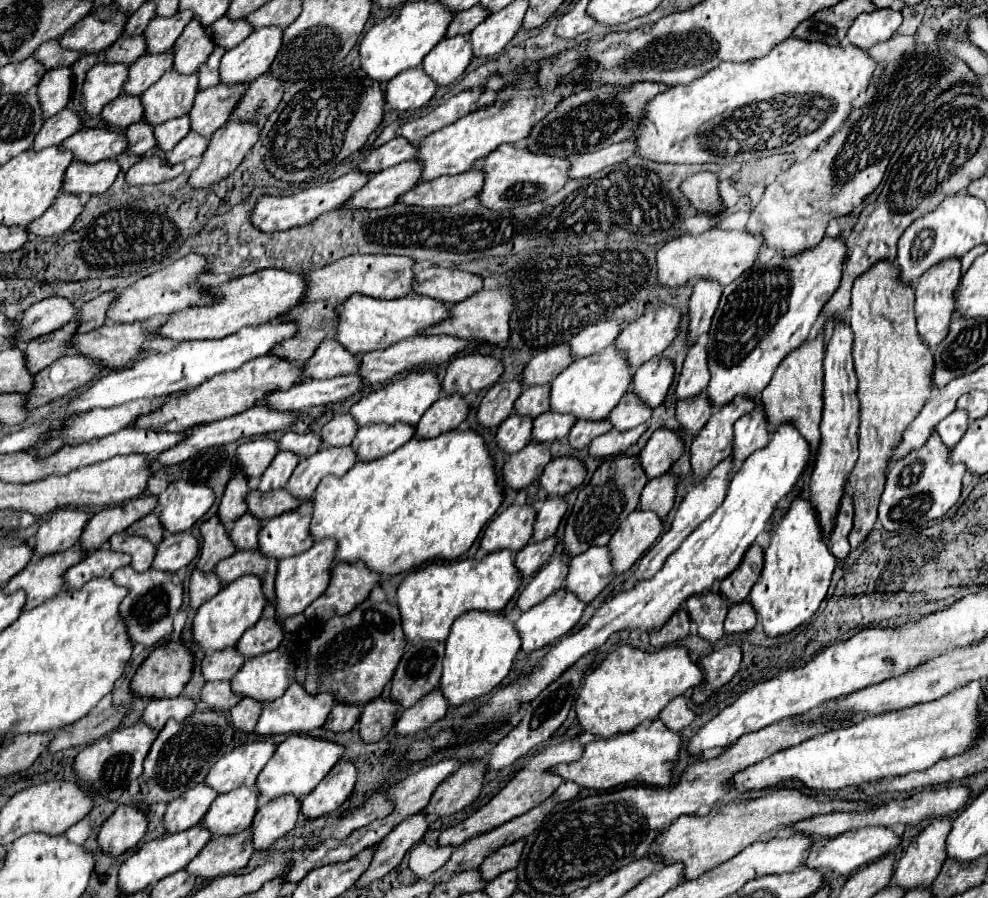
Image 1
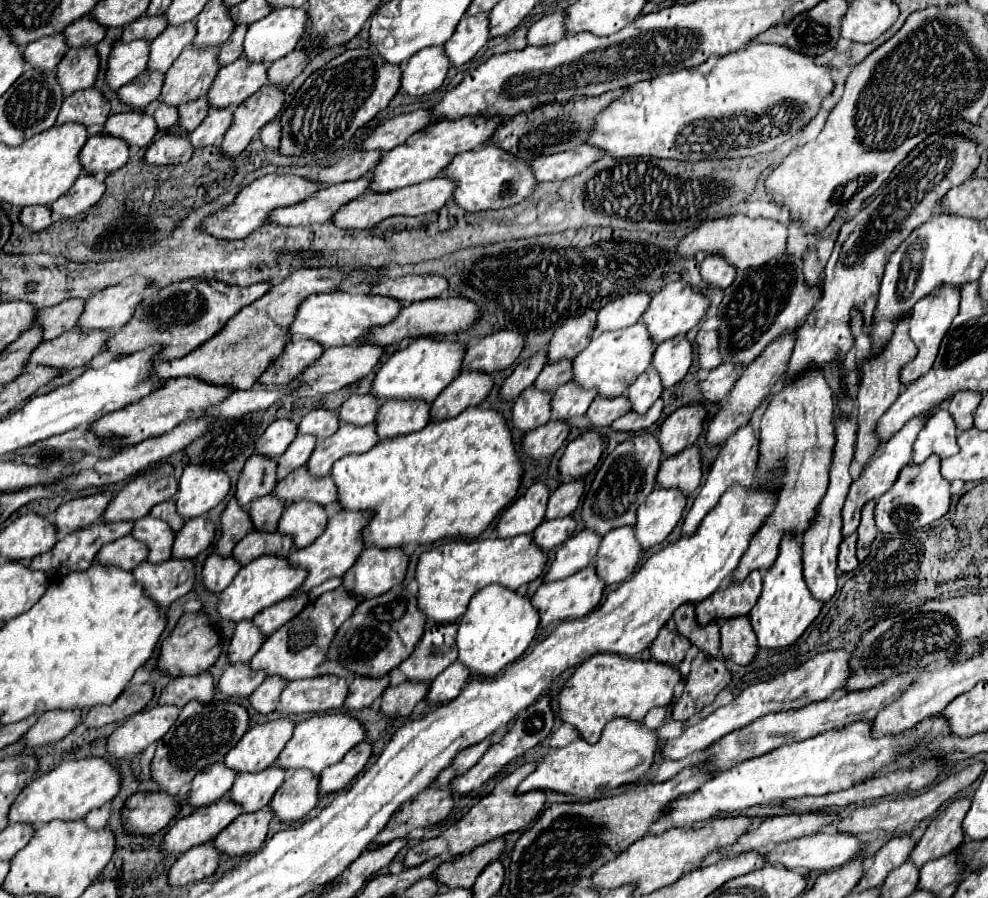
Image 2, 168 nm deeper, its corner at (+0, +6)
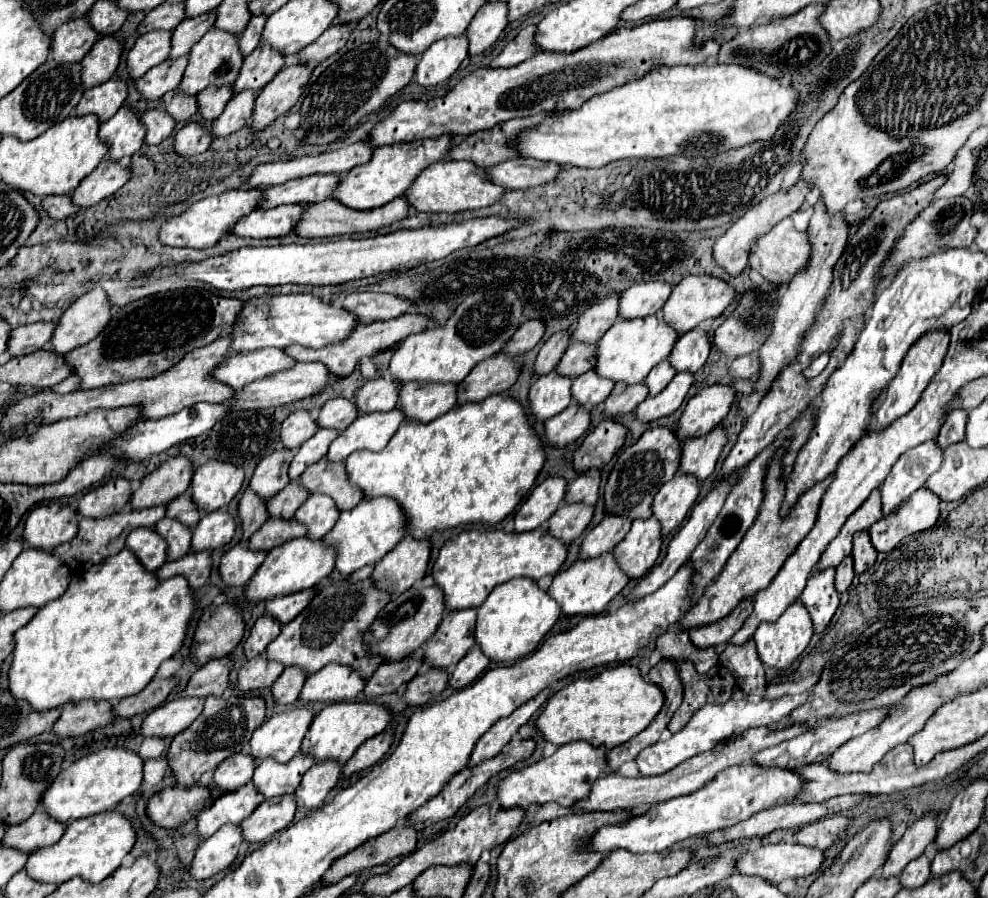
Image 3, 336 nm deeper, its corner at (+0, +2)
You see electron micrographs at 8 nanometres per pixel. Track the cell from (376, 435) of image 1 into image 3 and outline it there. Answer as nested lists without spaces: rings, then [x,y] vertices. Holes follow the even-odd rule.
[[[408,383],[400,387],[398,407],[406,421],[430,423],[448,413],[456,405],[456,385],[420,385]]]

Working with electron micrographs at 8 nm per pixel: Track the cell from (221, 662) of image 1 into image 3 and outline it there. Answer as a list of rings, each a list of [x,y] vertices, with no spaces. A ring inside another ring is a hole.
[[[268,615],[258,617],[256,623],[250,629],[248,639],[244,641],[244,655],[248,659],[262,655],[264,649],[268,647],[268,643],[272,643],[278,637],[278,633],[280,633],[280,623],[278,621],[274,621]]]

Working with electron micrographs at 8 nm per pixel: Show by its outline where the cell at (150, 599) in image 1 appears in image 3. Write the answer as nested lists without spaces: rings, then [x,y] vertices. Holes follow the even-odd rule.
[[[210,551],[188,553],[184,557],[176,559],[176,561],[168,561],[160,569],[156,569],[156,577],[158,579],[168,579],[168,577],[174,577],[174,575],[182,575],[188,581],[188,587],[192,591],[196,591],[210,577],[210,567],[212,567]]]

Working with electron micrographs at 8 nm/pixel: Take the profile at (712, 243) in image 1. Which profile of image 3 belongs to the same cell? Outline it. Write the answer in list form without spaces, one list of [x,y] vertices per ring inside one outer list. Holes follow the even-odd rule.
[[[786,217],[784,221],[776,223],[770,233],[756,239],[756,243],[750,251],[750,257],[748,257],[748,265],[750,265],[750,269],[756,269],[764,279],[780,285],[780,283],[790,281],[790,277],[806,265],[808,255],[810,255],[810,245],[808,245],[806,231],[794,229],[792,219]]]

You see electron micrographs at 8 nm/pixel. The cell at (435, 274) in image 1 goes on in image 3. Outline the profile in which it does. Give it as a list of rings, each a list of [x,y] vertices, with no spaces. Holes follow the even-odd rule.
[[[352,293],[346,295],[342,307],[352,311],[360,323],[372,323],[406,313],[410,307],[414,307],[414,301],[390,293]]]

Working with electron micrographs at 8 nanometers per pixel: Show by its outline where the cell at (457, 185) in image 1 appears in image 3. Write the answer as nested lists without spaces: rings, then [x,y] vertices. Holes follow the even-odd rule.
[[[398,197],[390,203],[386,203],[384,207],[376,207],[376,209],[368,209],[368,211],[358,211],[358,209],[348,209],[346,205],[342,205],[336,199],[326,199],[320,203],[312,203],[308,205],[308,209],[304,211],[300,225],[296,225],[296,235],[300,237],[342,237],[342,235],[350,235],[350,233],[366,233],[366,231],[378,231],[382,227],[388,227],[396,221],[402,221],[404,217],[410,215],[412,209],[408,209],[408,203],[404,201],[404,197]]]

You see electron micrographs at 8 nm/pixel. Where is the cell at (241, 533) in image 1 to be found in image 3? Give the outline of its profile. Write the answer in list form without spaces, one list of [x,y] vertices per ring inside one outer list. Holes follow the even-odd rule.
[[[286,485],[278,495],[266,501],[268,505],[268,515],[270,517],[280,517],[280,519],[292,519],[296,509],[308,499],[308,491],[300,485]]]

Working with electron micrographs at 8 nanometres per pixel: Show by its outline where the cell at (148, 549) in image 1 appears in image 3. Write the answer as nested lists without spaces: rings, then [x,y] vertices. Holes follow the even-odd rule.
[[[164,517],[154,525],[154,529],[160,533],[160,537],[164,537],[164,541],[168,541],[168,561],[176,561],[190,551],[192,531],[182,523]]]

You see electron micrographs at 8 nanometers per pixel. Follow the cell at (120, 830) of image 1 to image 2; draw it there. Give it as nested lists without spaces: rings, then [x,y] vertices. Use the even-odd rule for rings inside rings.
[[[164,791],[134,793],[122,811],[126,817],[126,831],[134,835],[154,835],[162,831],[178,813],[178,801]]]

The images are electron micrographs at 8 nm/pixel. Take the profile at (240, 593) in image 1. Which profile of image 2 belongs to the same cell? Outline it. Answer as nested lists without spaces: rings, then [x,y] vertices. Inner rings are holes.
[[[262,555],[256,561],[244,565],[240,569],[240,573],[234,577],[234,581],[230,583],[230,587],[226,587],[220,593],[218,613],[220,613],[220,617],[230,619],[234,623],[244,621],[244,619],[252,619],[262,609],[274,605],[276,601],[282,601],[282,599],[290,597],[296,589],[302,587],[306,577],[308,577],[308,573],[302,567],[292,567],[286,557]]]

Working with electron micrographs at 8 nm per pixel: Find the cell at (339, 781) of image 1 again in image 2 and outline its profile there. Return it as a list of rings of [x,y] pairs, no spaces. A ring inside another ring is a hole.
[[[362,741],[360,745],[350,749],[350,753],[340,763],[324,769],[324,773],[320,775],[320,797],[336,793],[346,785],[350,785],[350,781],[364,769],[370,755],[372,755],[372,745],[368,741]]]

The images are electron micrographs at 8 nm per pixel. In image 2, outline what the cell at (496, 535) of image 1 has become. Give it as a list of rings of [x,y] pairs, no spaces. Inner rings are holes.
[[[534,483],[528,487],[528,491],[502,513],[498,521],[498,537],[532,533],[544,521],[548,497],[550,489],[544,483]]]

